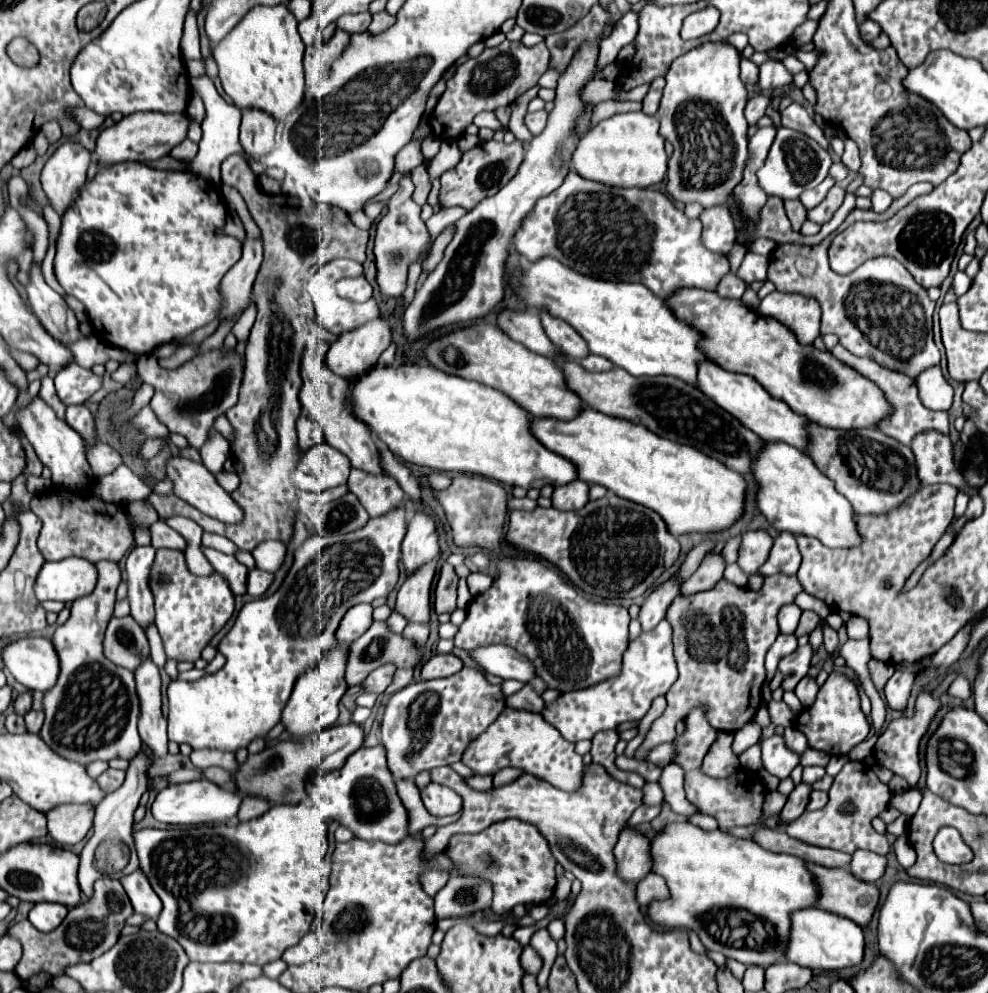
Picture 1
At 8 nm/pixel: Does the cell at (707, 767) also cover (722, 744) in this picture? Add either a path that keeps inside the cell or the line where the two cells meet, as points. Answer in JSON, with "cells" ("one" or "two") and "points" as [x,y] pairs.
{"cells":"one","points":[[720,760]]}

